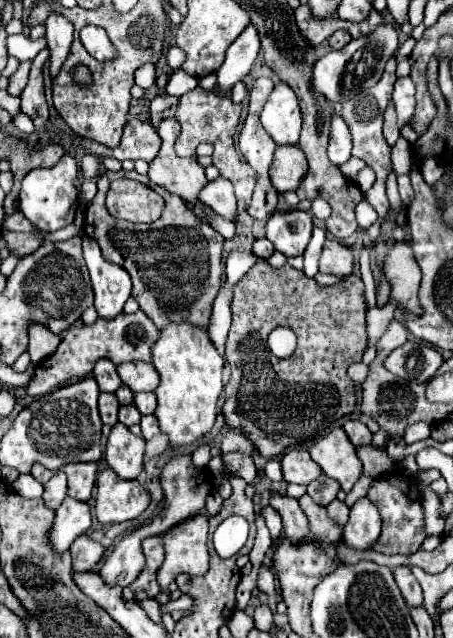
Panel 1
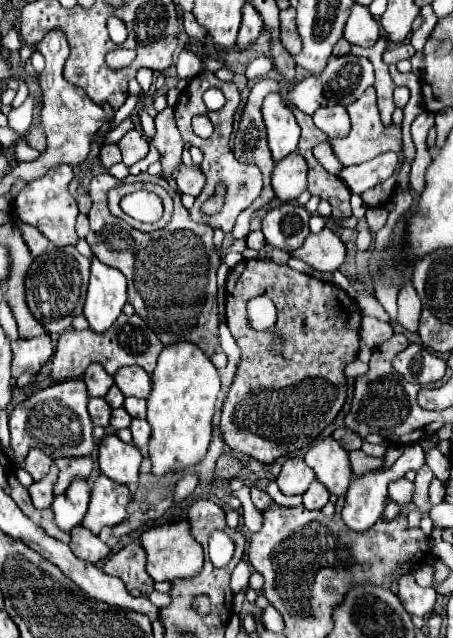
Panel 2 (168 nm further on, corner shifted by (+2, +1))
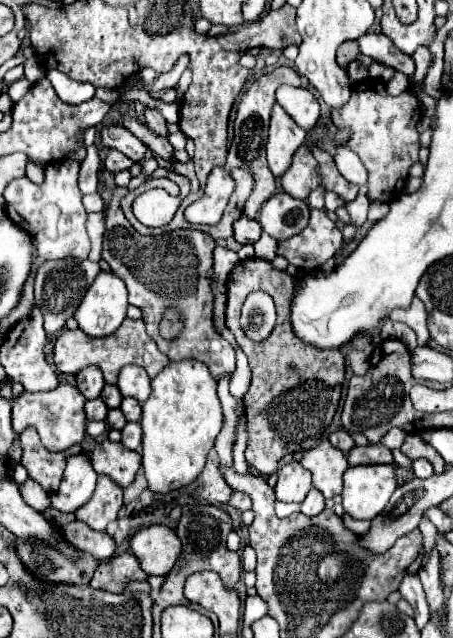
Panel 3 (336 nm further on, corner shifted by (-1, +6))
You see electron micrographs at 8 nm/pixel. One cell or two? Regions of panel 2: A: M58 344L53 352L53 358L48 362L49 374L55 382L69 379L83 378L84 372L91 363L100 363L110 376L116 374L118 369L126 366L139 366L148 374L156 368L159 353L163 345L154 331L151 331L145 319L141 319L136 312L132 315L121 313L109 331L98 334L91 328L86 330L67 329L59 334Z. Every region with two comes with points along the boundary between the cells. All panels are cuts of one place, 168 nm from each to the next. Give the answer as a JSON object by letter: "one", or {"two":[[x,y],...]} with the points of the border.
{"A":"one"}

